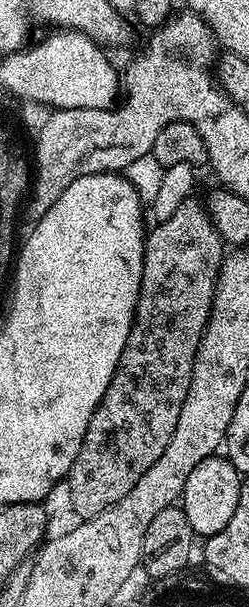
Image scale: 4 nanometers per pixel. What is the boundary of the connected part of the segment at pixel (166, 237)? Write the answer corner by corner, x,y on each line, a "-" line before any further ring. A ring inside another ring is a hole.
194,197
186,199
184,205
168,217
168,221
155,222
154,228
151,226
147,230
144,269
132,329
128,333
124,353
120,353
116,373
112,373
112,381
108,381
108,389
92,413
92,421
88,421
80,453
76,453
76,461
68,476
70,507
78,514
79,520
96,517
128,497
136,481
140,481
140,477
160,461
160,453
168,449
168,441
172,441
172,433
176,433
176,421
180,421
180,409
184,405
184,397
188,397
194,358
210,316
218,271
224,258
220,233
205,206
196,200

